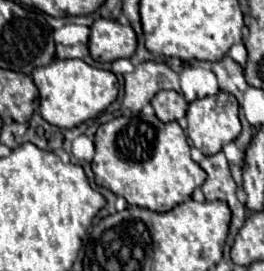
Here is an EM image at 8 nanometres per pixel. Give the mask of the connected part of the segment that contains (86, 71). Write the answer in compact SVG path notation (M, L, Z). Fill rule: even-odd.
M56 59L46 67L32 71L32 79L40 91L40 115L50 125L72 129L98 113L102 113L118 95L118 79L112 71L96 69L80 59Z

